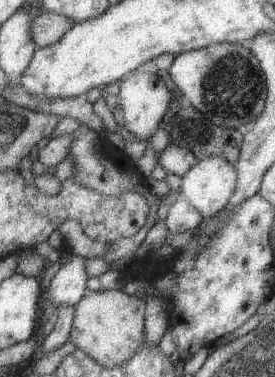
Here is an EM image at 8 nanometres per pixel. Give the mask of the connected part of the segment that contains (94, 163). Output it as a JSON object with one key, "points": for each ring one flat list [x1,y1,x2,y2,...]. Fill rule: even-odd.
{"points":[[79,122,77,130,74,130,72,134,73,140,71,140,68,156,73,160,73,168,75,168,73,182,81,184,81,186,87,186,87,188,105,196,117,196,121,192,139,194,147,201,149,206,147,224,149,226,151,224,156,225,158,198,149,192,148,182,138,172,137,165,129,158,129,155,123,150,103,146,103,140,99,138,99,134,81,122]]}

